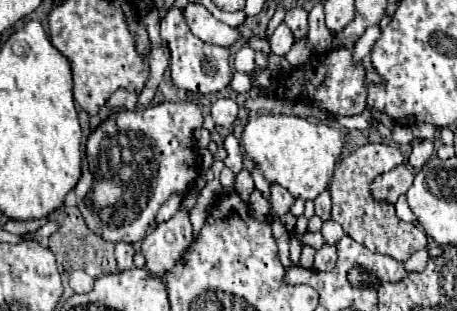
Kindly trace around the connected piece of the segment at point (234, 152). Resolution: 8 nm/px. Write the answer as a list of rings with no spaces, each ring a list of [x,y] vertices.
[[[228,135],[226,141],[226,151],[228,151],[228,157],[226,157],[226,165],[232,169],[234,175],[238,175],[242,171],[242,155],[240,155],[240,145],[238,145],[238,139],[234,135]]]

